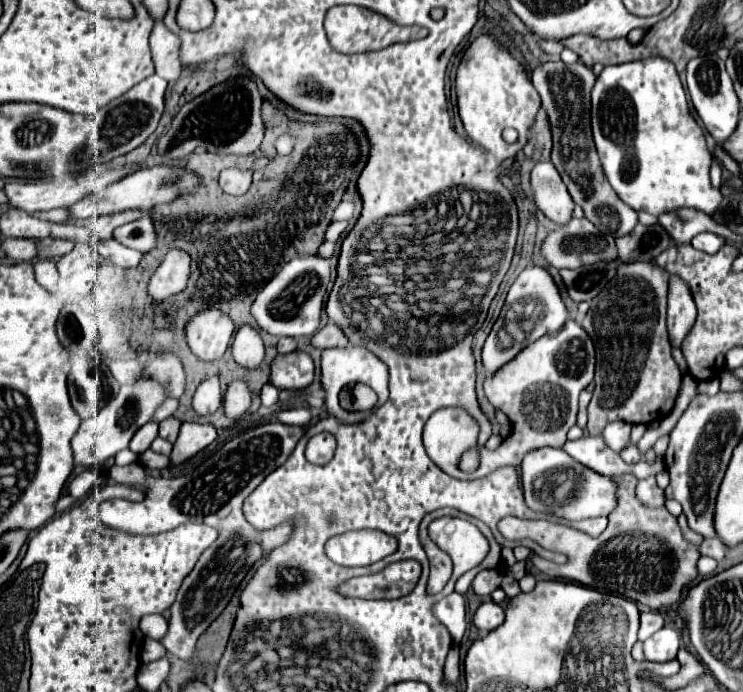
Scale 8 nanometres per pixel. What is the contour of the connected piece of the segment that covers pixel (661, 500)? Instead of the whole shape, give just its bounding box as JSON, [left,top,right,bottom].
[637,478,665,508]

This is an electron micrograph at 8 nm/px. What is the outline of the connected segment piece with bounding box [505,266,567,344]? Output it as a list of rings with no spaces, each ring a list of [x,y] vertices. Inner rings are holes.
[[[527,266],[517,276],[505,304],[511,306],[511,302],[525,302],[527,298],[535,298],[543,306],[543,320],[539,320],[525,338],[527,344],[531,344],[545,334],[557,332],[567,320],[567,308],[551,274],[541,266]]]

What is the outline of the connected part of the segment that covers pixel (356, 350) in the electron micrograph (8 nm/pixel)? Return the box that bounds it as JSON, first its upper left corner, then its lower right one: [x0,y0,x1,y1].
[321,346,389,424]

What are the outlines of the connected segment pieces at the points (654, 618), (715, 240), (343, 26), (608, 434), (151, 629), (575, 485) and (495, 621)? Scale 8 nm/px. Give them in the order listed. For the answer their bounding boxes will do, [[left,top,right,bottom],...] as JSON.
[[639,612,665,642],[691,234,725,254],[325,6,429,54],[601,422,631,452],[141,614,167,640],[521,448,617,520],[475,602,505,632]]

